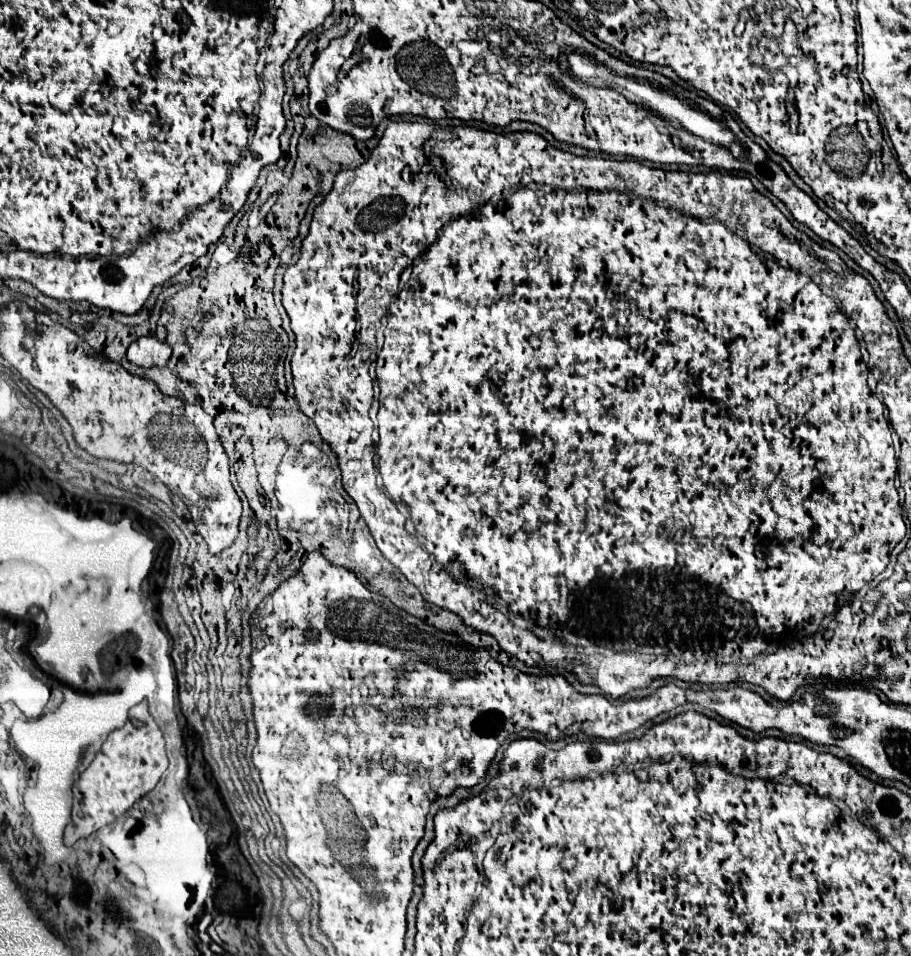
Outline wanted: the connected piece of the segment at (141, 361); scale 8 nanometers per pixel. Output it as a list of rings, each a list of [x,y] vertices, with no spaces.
[[[140,338],[128,348],[128,362],[140,368],[162,368],[170,360],[170,346],[156,338]]]

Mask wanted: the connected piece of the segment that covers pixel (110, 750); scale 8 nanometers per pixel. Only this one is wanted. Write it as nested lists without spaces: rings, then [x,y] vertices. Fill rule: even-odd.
[[[142,700],[128,712],[128,722],[122,728],[108,734],[92,764],[80,774],[80,780],[74,784],[72,826],[66,828],[64,842],[70,846],[78,838],[86,838],[94,834],[98,828],[114,822],[138,798],[142,798],[158,784],[166,768],[166,740],[154,716],[150,714],[148,702]]]

